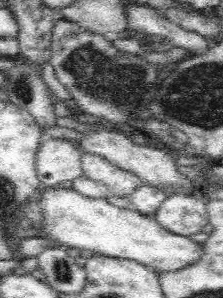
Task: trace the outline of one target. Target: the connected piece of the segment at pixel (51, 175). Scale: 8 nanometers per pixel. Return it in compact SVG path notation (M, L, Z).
M43 137L35 165L40 180L40 191L80 177L83 174L81 155L82 150L74 142Z

